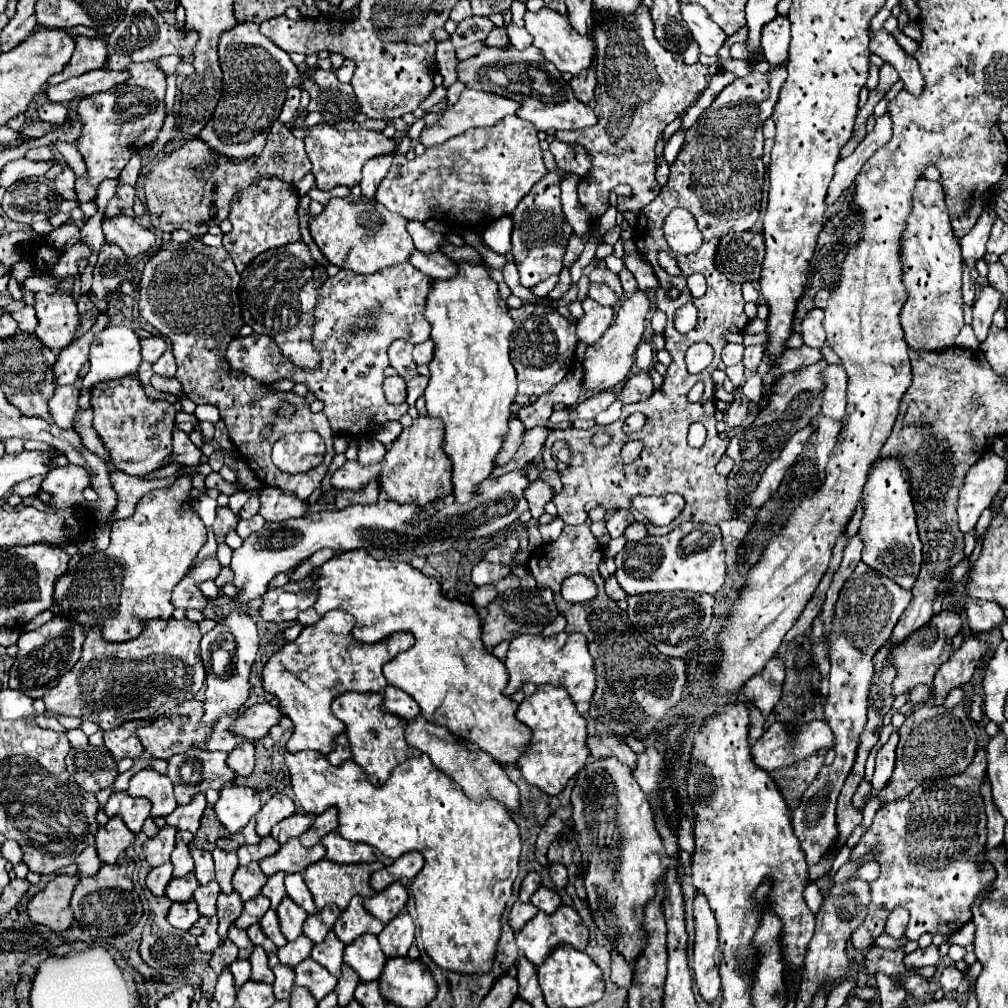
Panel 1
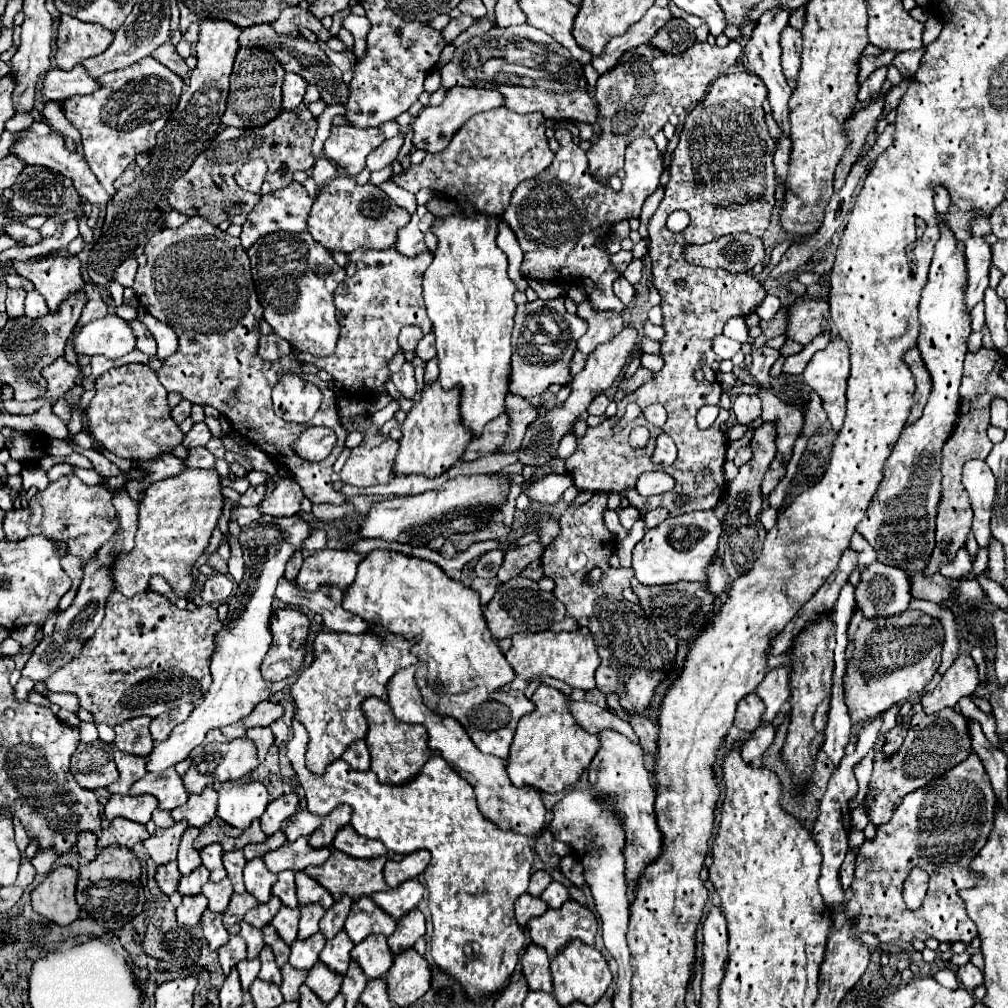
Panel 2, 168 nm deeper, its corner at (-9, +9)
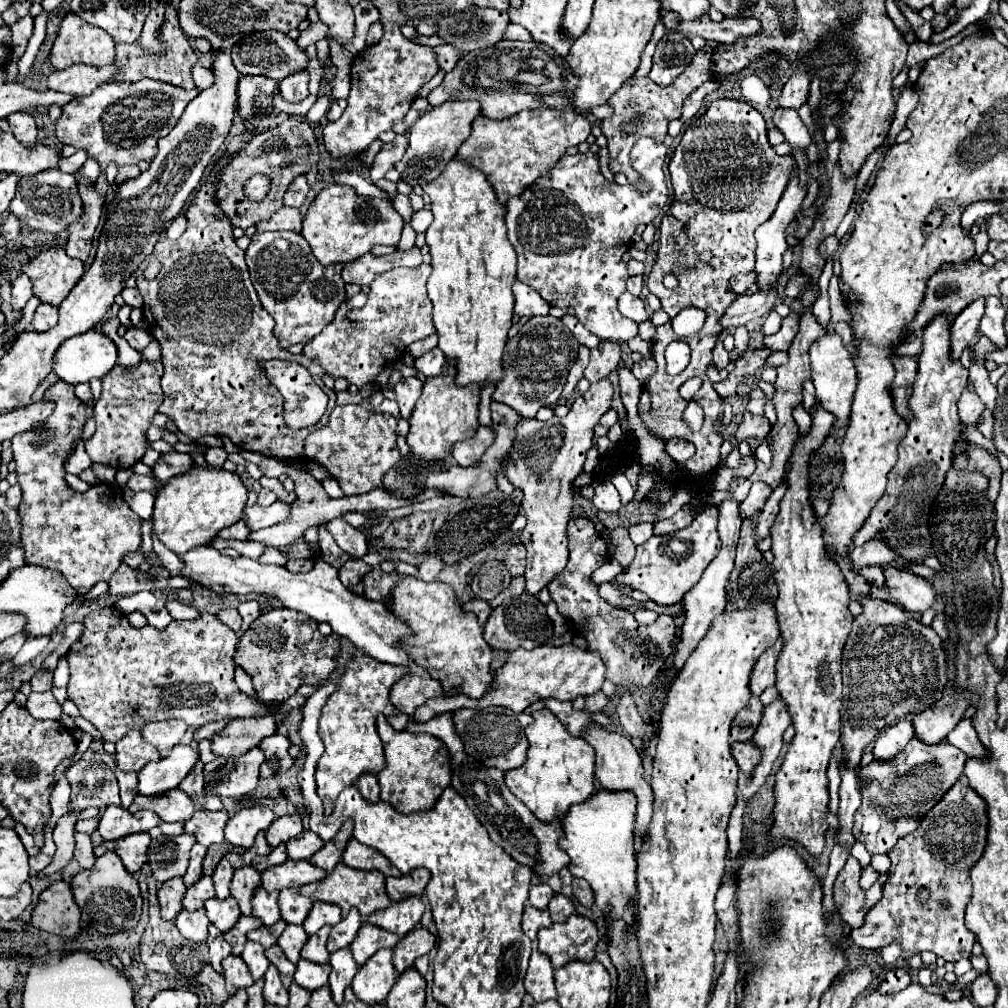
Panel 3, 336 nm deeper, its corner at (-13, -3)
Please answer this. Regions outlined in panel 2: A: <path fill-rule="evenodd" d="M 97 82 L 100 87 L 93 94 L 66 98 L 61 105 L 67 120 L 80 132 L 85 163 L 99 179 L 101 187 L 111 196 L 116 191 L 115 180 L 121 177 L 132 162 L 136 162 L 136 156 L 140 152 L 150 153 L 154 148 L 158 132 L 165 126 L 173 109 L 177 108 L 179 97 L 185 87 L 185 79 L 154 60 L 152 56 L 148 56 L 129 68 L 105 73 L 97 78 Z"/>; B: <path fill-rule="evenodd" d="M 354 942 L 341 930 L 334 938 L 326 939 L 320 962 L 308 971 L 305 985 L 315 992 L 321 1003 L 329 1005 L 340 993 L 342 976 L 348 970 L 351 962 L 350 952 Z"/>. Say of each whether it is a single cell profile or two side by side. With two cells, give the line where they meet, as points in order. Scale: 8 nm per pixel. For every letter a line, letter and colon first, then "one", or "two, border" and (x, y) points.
A: one
B: two, border (320, 961), (331, 971), (341, 977)

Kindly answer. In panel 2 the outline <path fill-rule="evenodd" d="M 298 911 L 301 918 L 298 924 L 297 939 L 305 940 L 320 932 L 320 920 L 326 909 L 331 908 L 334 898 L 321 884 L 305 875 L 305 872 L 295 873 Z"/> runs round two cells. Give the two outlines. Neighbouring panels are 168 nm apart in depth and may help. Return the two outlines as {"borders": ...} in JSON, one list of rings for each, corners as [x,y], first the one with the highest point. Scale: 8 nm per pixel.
{"borders":[[[[305,872],[295,873],[296,892],[298,897],[298,907],[317,904],[325,909],[331,908],[334,898],[329,891],[326,891],[321,884],[313,878],[305,875]]],[[[317,904],[298,907],[301,918],[298,924],[297,939],[305,940],[320,932],[320,920],[323,918],[326,909]]]]}

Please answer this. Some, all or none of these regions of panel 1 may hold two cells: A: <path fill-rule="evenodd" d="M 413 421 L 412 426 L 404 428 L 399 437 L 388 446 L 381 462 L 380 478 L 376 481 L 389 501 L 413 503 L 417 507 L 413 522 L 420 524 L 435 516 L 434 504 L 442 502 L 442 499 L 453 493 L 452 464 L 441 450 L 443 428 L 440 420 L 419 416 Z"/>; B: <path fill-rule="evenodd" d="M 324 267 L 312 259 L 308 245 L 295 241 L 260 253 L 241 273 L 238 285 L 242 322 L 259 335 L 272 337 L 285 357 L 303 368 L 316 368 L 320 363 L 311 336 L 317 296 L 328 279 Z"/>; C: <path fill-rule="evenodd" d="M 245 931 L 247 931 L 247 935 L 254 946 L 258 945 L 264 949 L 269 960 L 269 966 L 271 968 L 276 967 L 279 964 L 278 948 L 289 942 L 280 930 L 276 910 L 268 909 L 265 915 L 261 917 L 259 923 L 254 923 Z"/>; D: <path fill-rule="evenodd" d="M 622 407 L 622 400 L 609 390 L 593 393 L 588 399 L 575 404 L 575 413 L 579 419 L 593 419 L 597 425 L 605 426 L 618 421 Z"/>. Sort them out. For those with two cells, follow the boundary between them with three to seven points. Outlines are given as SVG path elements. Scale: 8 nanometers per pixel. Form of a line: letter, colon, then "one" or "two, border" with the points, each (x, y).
A: one
B: one
C: two, border (259, 923), (259, 927), (278, 947)
D: two, border (617, 396), (605, 408), (595, 419)

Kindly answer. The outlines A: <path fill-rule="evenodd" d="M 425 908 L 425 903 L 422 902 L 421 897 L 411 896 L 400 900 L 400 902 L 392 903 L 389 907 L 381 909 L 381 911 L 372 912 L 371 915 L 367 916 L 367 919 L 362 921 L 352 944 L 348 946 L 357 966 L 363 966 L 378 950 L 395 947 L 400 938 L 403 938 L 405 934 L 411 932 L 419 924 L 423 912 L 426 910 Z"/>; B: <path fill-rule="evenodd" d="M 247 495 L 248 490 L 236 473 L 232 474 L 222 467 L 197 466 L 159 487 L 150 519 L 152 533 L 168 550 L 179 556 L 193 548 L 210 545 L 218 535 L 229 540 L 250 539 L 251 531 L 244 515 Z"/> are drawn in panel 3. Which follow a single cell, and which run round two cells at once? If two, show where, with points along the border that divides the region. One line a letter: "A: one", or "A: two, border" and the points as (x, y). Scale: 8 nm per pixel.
A: two, border (365, 921), (373, 923), (378, 927), (383, 927), (400, 937)
B: two, border (244, 518), (242, 517), (228, 525), (218, 534)

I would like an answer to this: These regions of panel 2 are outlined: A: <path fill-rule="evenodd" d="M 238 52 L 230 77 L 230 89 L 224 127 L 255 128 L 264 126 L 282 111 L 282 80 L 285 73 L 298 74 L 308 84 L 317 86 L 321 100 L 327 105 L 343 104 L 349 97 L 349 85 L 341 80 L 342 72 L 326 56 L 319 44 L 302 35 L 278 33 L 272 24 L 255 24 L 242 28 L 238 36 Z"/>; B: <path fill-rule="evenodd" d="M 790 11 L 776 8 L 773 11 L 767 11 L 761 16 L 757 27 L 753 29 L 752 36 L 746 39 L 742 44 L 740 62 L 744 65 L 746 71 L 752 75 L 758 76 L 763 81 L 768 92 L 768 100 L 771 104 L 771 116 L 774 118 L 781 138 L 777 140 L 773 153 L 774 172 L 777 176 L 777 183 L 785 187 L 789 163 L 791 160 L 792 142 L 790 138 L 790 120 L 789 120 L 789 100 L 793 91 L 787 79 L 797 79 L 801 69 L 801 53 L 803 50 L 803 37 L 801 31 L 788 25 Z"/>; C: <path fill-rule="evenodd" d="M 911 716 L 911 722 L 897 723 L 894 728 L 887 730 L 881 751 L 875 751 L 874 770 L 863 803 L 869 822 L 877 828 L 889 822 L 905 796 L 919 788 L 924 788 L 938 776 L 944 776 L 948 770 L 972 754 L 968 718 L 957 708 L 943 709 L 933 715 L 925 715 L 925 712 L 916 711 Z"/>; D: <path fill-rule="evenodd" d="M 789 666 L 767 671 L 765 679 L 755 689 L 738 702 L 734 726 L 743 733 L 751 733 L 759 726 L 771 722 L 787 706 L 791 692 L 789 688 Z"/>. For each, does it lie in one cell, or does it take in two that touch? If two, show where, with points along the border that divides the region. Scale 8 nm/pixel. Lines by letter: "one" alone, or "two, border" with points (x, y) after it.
A: two, border (238, 48), (261, 47), (265, 49), (285, 72)
B: two, border (787, 24), (779, 37), (781, 49), (780, 64), (786, 79)
C: two, border (907, 724), (906, 736), (899, 747), (887, 756), (881, 751)
D: two, border (756, 693), (764, 706), (760, 715), (760, 722), (762, 724)

